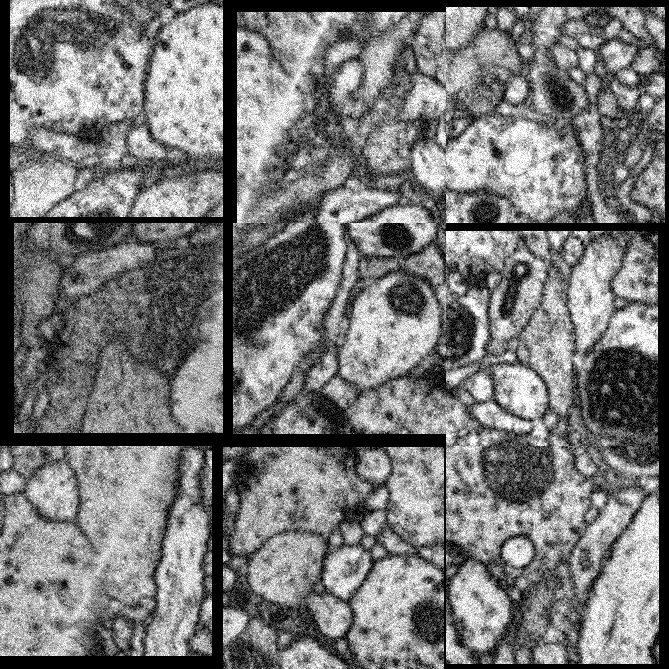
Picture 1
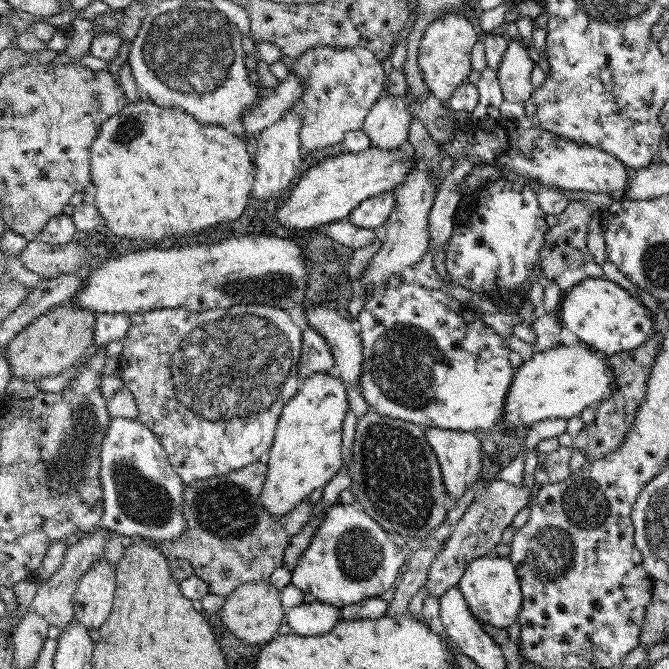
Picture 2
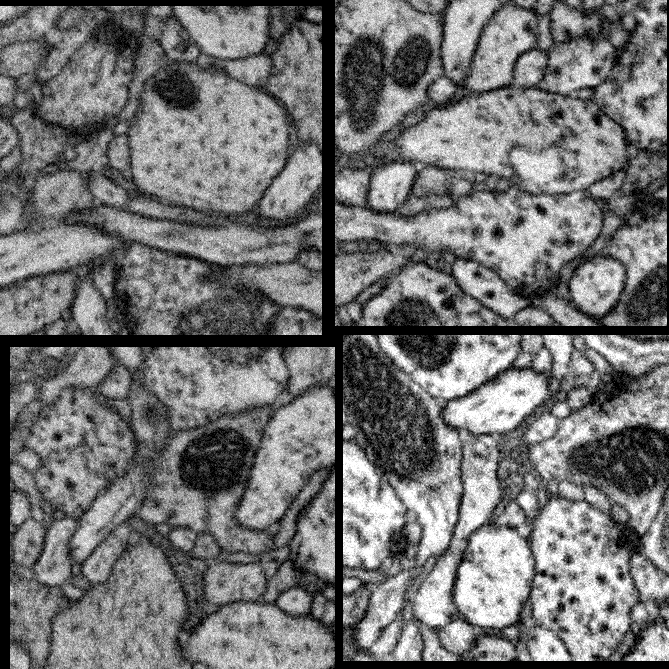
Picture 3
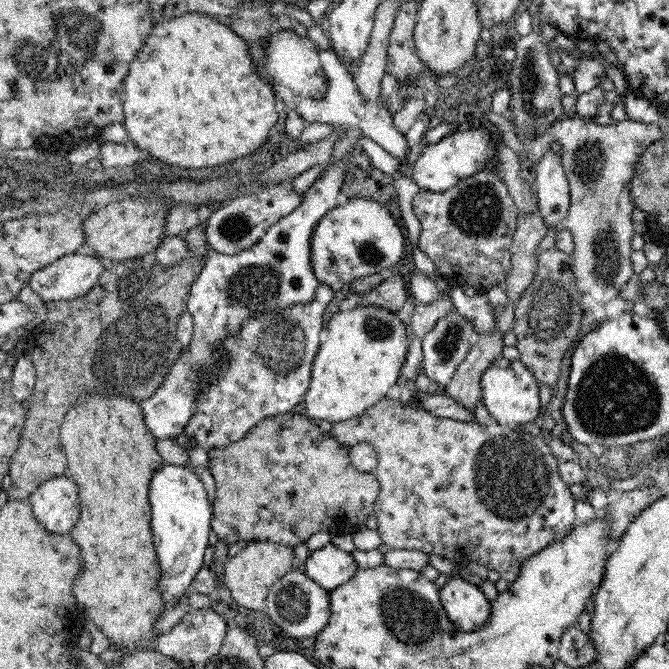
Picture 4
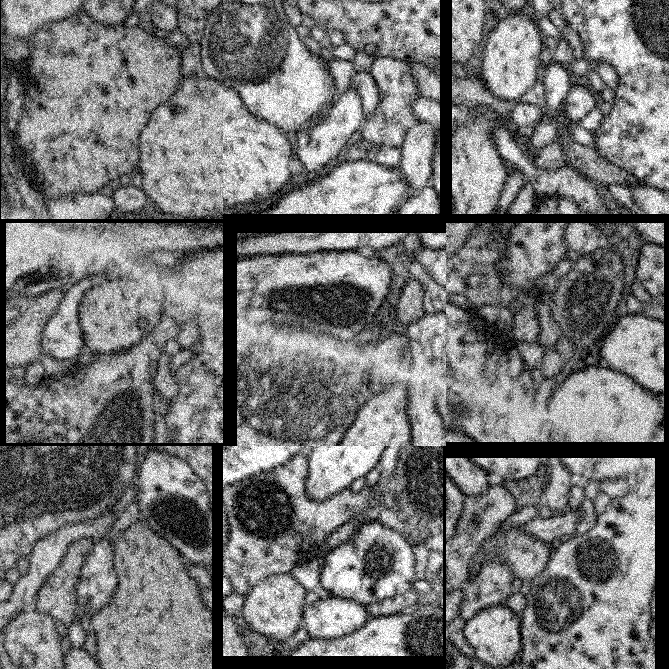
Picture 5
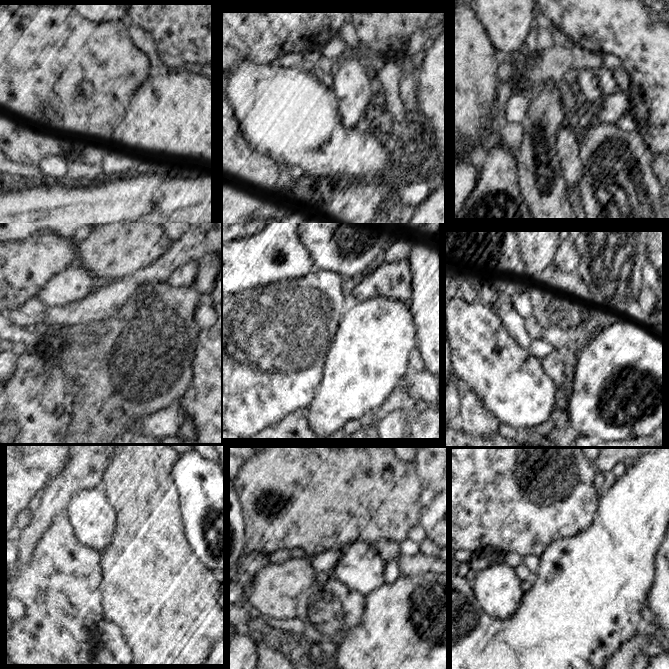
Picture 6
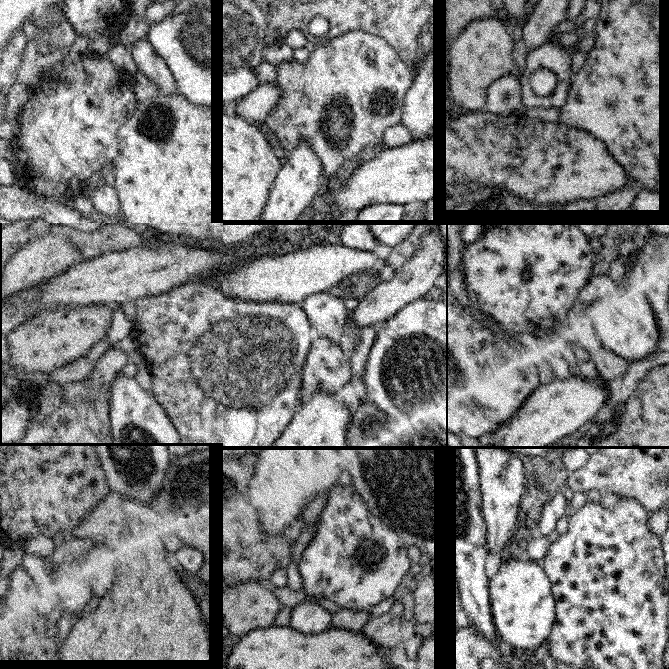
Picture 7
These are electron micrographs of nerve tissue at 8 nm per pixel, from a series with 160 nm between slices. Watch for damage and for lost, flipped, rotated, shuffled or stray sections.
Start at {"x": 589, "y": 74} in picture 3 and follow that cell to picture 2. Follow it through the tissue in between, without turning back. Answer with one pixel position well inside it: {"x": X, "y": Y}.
{"x": 514, "y": 70}

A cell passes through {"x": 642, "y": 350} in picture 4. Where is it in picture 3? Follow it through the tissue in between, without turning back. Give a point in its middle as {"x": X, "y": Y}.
{"x": 500, "y": 407}

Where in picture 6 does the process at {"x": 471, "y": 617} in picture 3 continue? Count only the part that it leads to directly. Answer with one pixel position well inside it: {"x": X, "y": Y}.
{"x": 499, "y": 587}

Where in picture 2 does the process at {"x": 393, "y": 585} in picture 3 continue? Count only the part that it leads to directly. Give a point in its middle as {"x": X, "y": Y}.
{"x": 479, "y": 533}

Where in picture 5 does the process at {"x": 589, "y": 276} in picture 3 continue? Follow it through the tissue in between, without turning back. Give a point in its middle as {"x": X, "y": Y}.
{"x": 651, "y": 351}

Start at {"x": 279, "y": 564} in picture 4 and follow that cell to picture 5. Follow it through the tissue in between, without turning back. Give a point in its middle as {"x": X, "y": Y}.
{"x": 273, "y": 608}

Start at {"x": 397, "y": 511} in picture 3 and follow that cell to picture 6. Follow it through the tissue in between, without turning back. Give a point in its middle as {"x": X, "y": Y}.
{"x": 360, "y": 567}

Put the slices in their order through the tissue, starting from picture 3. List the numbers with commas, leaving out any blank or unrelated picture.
3, 7, 2, 5, 6, 4, 1

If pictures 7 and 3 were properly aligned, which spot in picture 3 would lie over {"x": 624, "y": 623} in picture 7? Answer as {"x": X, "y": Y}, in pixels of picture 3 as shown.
{"x": 592, "y": 596}

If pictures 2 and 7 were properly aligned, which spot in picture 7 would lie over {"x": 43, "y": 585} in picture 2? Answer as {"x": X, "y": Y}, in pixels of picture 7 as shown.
{"x": 30, "y": 552}

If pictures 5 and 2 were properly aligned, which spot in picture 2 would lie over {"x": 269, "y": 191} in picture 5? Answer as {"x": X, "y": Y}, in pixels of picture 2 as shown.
{"x": 230, "y": 196}

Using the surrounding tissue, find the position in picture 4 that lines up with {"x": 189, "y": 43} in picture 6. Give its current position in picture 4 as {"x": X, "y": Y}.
{"x": 202, "y": 1}

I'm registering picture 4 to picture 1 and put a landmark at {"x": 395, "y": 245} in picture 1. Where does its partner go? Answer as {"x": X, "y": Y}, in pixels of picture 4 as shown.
{"x": 370, "y": 263}

